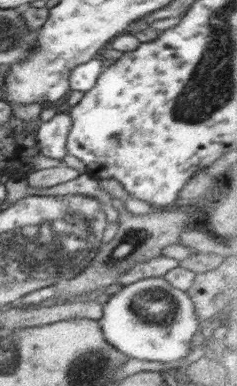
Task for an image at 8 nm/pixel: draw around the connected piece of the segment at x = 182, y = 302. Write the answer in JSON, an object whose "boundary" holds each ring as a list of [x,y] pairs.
{"boundary":[[[164,277],[144,278],[108,298],[99,326],[104,339],[129,358],[176,362],[190,353],[192,337],[204,325],[187,292],[173,288]]]}

